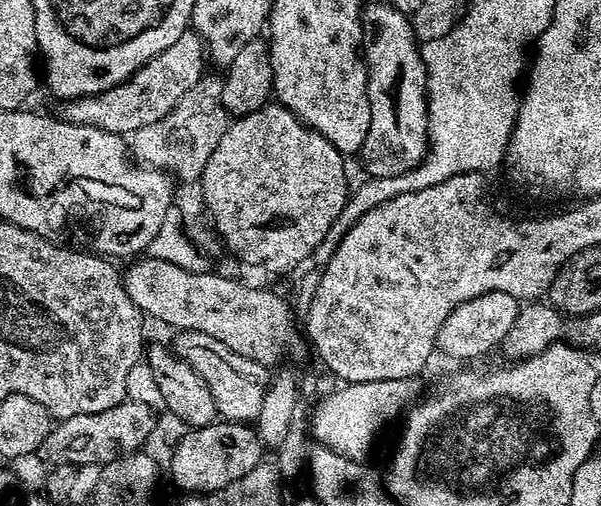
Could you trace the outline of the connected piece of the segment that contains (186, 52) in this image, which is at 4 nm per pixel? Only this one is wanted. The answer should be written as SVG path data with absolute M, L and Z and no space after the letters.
M189 30L182 34L182 38L178 38L178 42L174 42L174 46L166 46L166 50L162 50L162 54L150 58L150 62L143 64L135 74L123 80L118 86L105 92L99 92L97 96L79 96L76 100L67 101L63 105L63 119L70 124L92 126L106 132L121 134L137 132L142 130L142 126L150 126L150 122L158 122L158 118L164 118L166 114L170 114L170 110L174 110L174 106L178 106L182 94L186 94L186 90L190 90L190 86L194 86L194 82L198 82L206 74L204 64L206 65L204 43L197 32Z

